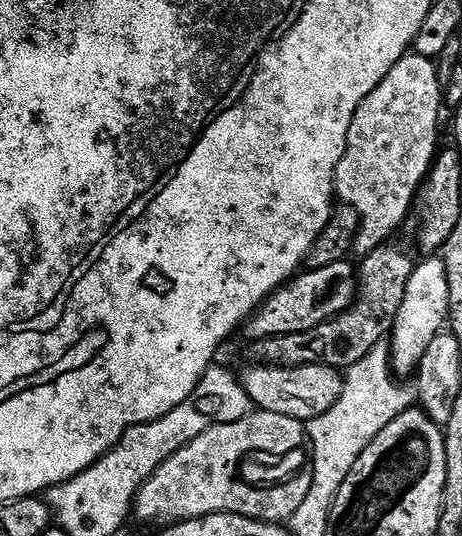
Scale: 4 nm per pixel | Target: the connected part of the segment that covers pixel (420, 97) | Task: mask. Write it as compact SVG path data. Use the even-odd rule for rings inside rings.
M415 51L409 52L407 57L402 58L395 67L390 71L390 75L386 75L386 79L382 79L382 83L378 83L378 87L374 87L374 91L370 91L370 95L366 95L366 99L358 107L358 111L354 115L354 119L350 123L350 135L346 139L346 151L342 155L342 163L338 163L336 168L336 191L335 196L339 198L343 204L354 207L360 216L360 226L356 232L355 252L360 255L372 253L375 249L379 249L381 245L389 240L388 237L404 220L408 217L408 212L413 212L414 202L417 200L420 186L424 184L424 178L427 177L429 169L432 168L432 162L435 161L438 152L438 144L436 145L436 136L440 133L440 109L442 110L442 73L436 70L437 62L431 57L419 57Z

